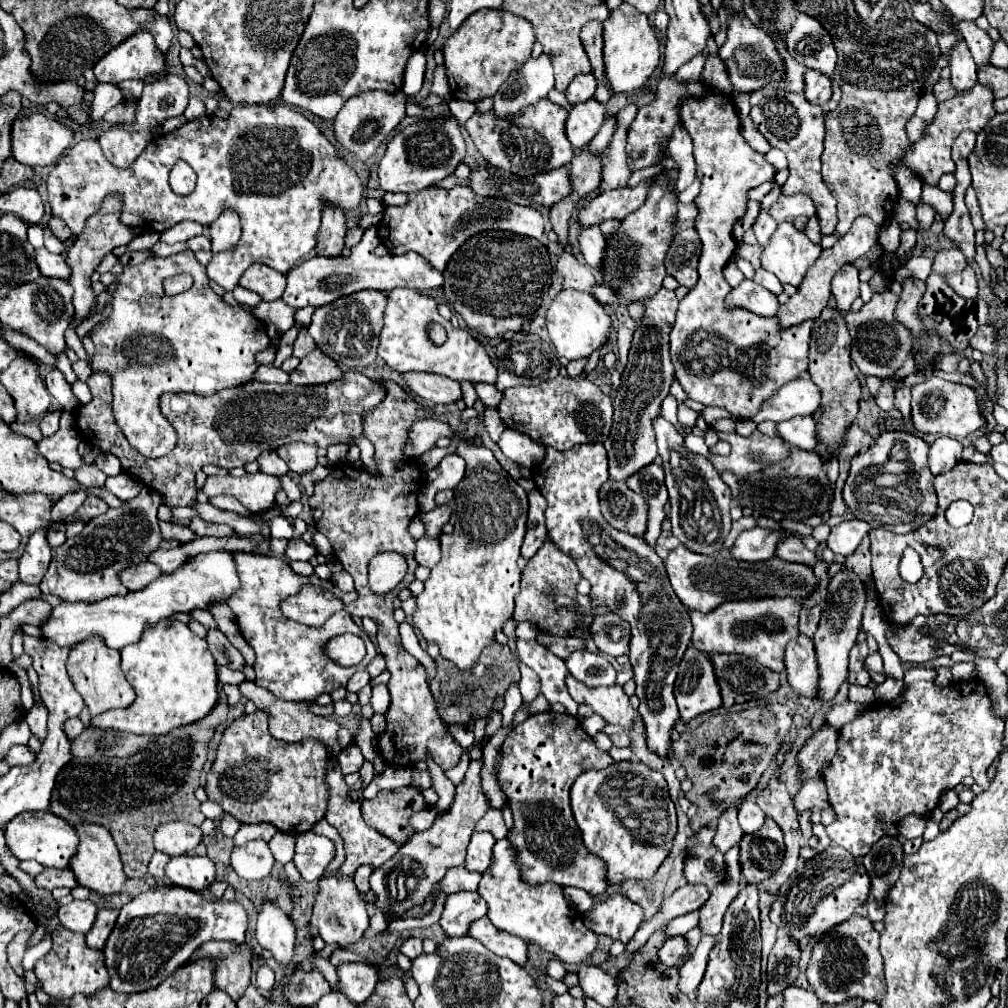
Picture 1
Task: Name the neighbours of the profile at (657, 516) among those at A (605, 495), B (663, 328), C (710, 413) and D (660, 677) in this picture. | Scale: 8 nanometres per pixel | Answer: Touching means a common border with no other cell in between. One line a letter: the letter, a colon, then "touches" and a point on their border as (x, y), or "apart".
A: touches (644, 502)
B: touches (638, 471)
C: apart
D: touches (647, 542)

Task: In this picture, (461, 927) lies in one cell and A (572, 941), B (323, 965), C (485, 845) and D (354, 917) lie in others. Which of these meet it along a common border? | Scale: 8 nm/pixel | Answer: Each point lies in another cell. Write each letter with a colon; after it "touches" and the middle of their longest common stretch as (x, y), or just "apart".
A: touches (484, 902)
B: apart
C: apart
D: apart

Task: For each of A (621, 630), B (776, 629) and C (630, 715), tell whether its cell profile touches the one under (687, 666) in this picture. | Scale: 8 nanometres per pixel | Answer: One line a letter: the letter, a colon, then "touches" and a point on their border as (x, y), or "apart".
A: apart
B: touches (697, 648)
C: apart

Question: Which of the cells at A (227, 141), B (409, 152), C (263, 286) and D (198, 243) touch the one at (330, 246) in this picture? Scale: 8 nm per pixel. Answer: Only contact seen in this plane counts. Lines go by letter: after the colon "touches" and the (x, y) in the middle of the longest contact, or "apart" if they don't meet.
A: touches (320, 223)
B: apart
C: apart
D: apart

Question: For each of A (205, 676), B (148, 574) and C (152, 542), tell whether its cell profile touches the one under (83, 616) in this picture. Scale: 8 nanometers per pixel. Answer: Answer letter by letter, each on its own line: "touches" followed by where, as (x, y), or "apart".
A: touches (142, 633)
B: touches (145, 586)
C: touches (85, 602)

